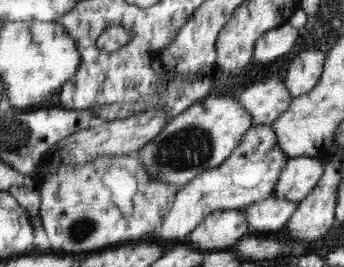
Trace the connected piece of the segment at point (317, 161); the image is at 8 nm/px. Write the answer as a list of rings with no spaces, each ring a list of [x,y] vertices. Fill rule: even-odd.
[[[314,156],[288,158],[273,188],[273,196],[301,202],[317,186],[324,172],[324,160]]]

